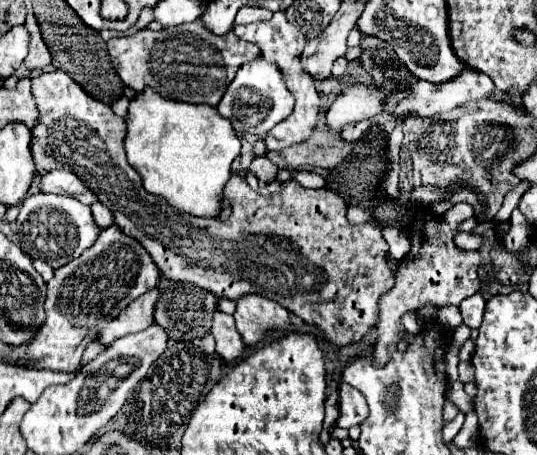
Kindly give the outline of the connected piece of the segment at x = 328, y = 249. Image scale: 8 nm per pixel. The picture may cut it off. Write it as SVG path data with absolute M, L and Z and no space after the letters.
M60 69L34 77L32 93L40 111L40 123L32 127L30 141L36 173L64 169L88 183L98 201L112 211L114 223L142 243L166 279L192 283L228 299L246 293L264 295L320 327L324 337L336 345L360 341L378 323L378 299L394 283L386 259L388 245L374 223L350 225L346 221L348 205L340 195L326 187L302 187L296 179L284 181L280 193L260 195L232 177L224 187L224 205L234 207L230 219L198 219L178 213L164 199L144 191L140 175L126 161L122 143L126 123L110 105L92 99Z

